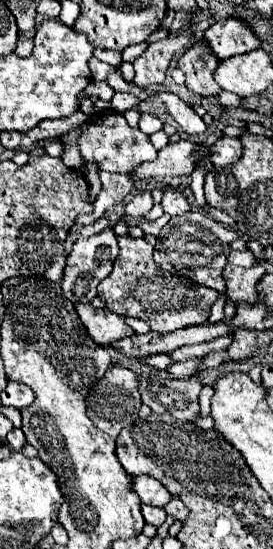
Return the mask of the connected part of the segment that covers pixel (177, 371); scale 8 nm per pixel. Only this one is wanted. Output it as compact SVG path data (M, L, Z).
M195 358L193 360L188 360L182 363L171 364L167 368L167 371L175 378L185 378L194 375L199 364L200 359Z

